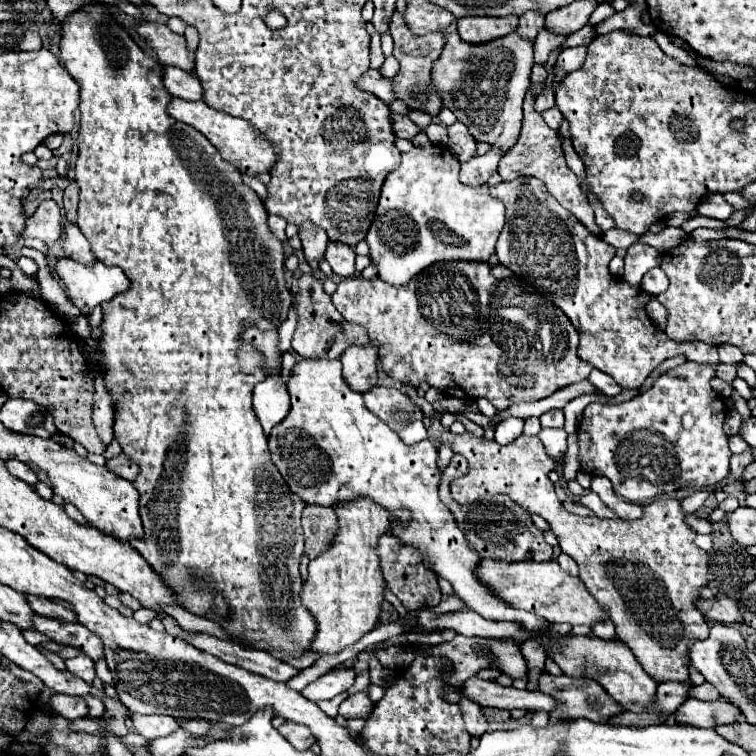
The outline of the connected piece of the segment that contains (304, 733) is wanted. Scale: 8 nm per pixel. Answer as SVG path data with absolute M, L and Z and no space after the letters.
M284 723L280 729L278 729L294 749L298 751L308 751L314 743L316 743L316 737L312 737L312 731L304 725L292 725L292 723Z

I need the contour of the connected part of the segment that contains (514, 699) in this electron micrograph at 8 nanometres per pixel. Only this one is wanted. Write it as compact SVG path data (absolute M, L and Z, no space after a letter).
M470 677L462 685L462 695L482 707L496 707L496 709L528 709L528 711L552 711L556 701L540 691L520 691L516 687L504 687L498 681L484 681L480 677Z

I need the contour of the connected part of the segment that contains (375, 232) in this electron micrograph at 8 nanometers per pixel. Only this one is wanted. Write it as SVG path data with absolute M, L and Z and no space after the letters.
M428 145L428 147L412 147L408 153L402 153L402 163L394 169L380 193L378 209L366 241L370 245L370 259L378 265L378 277L390 285L404 285L416 273L430 267L436 261L488 261L494 253L496 239L504 227L504 205L494 199L486 185L468 187L458 179L460 161L450 153L448 147Z

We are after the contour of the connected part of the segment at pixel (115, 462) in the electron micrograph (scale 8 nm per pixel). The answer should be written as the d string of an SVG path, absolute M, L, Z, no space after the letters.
M120 453L120 455L114 457L114 459L110 459L110 461L106 463L106 467L108 467L112 473L124 477L126 481L134 481L136 475L138 475L138 471L140 471L138 465L132 463L124 453Z

